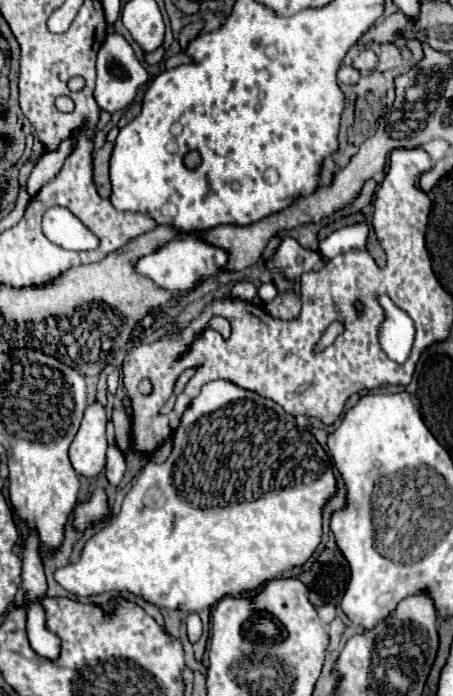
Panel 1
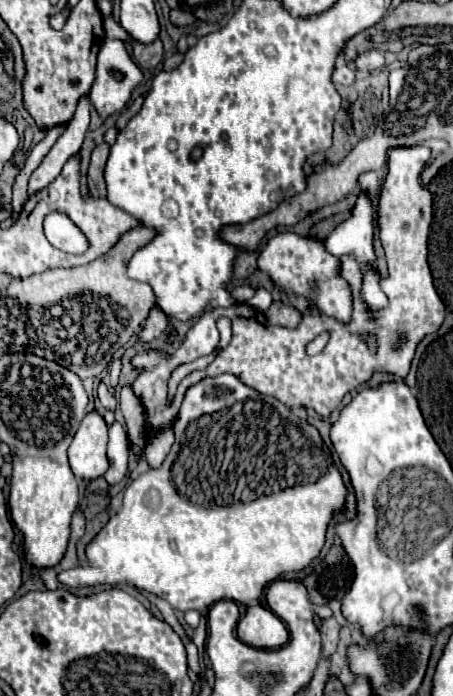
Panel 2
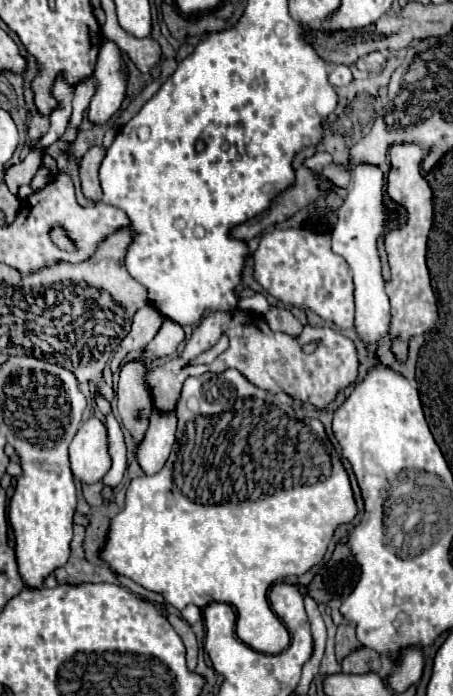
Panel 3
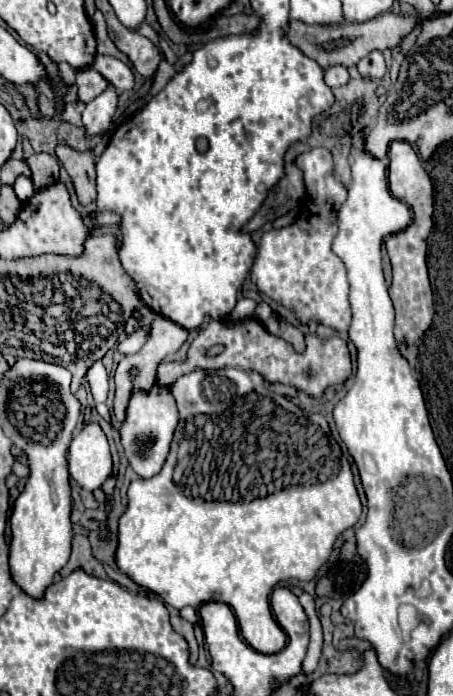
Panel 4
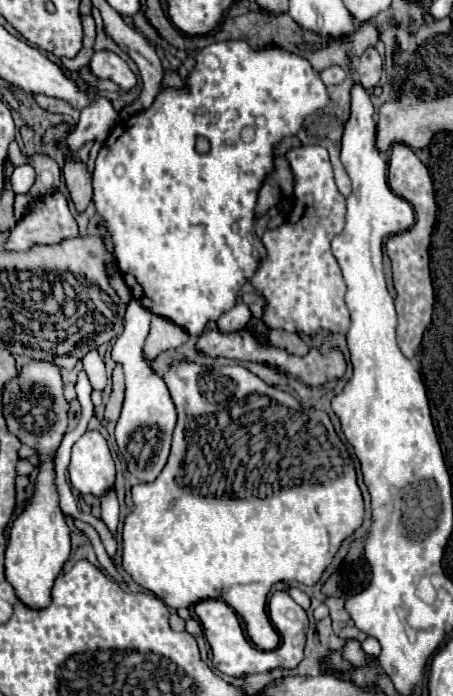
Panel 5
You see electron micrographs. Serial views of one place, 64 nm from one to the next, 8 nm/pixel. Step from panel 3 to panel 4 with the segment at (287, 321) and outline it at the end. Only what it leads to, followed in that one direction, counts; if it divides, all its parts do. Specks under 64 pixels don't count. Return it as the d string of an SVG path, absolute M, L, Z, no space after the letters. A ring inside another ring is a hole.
M272 316L270 320L266 320L266 330L278 338L284 338L288 344L294 346L296 352L304 352L306 350L306 342L304 342L304 334L294 328L292 324L286 324L284 320L278 320L276 316Z

